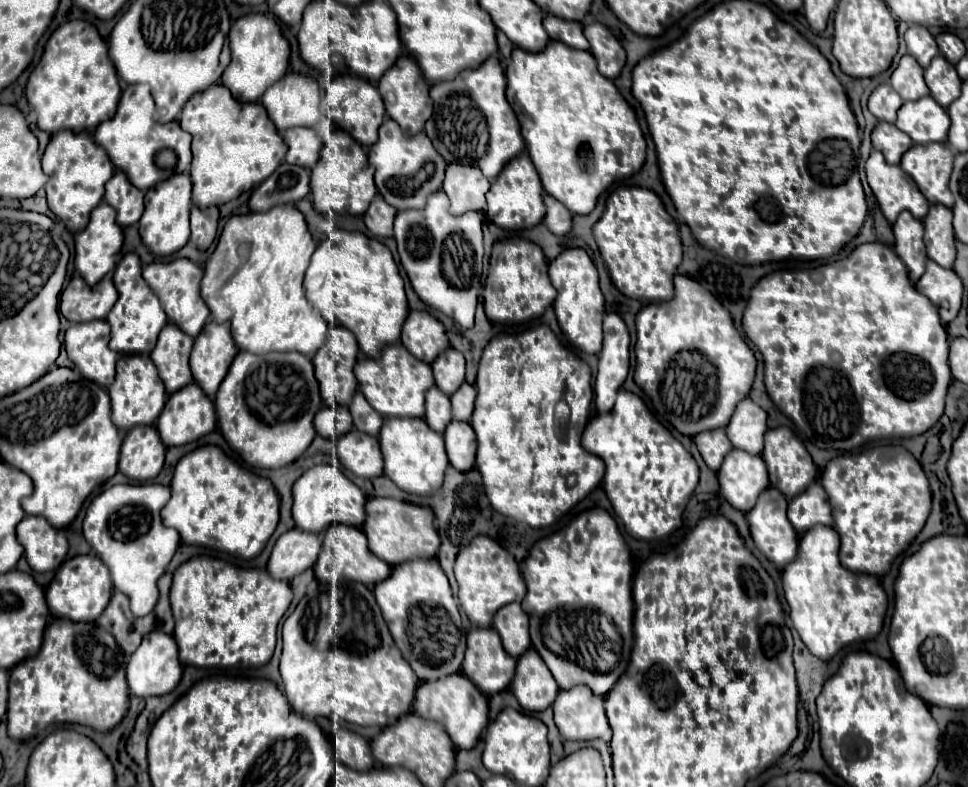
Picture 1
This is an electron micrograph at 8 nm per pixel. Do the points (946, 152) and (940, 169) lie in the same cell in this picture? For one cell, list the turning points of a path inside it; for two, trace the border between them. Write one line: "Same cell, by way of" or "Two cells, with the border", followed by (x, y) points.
Same cell, by way of (940, 161)

